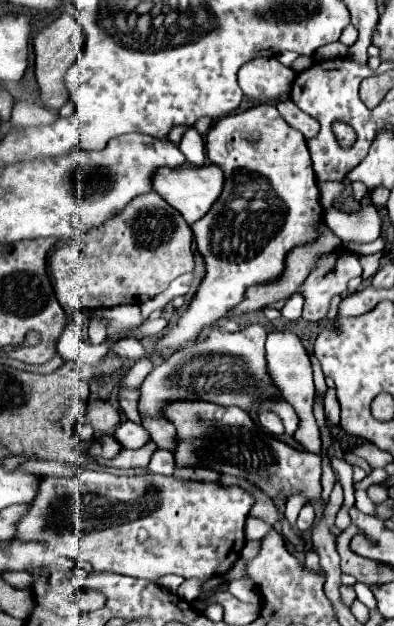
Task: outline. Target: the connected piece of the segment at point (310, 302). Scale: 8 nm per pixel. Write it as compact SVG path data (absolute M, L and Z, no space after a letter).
M338 249L332 253L326 253L322 257L318 257L316 267L310 271L310 275L306 277L306 281L296 289L296 295L304 297L304 313L308 313L308 321L318 323L322 319L326 319L330 303L336 295L344 295L346 285L352 277L360 277L362 275L362 267L360 267L360 253L350 251L350 249Z

